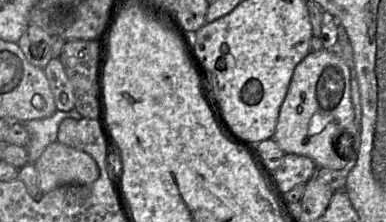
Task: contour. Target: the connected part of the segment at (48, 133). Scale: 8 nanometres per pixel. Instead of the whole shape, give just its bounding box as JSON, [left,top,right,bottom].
[22,109,82,164]

